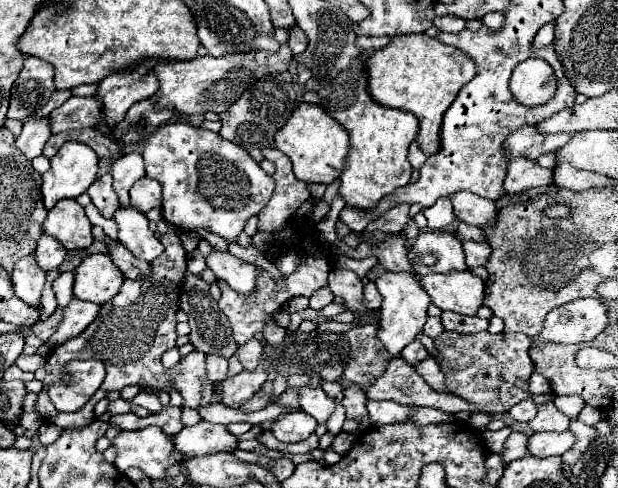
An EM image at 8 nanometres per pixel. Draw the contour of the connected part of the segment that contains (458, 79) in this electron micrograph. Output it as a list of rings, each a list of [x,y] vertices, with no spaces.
[[[415,33],[393,37],[387,47],[375,51],[367,59],[367,73],[369,93],[377,103],[385,107],[407,109],[419,119],[417,143],[429,157],[439,151],[439,131],[441,119],[447,111],[447,103],[453,103],[459,89],[469,79],[473,79],[477,69],[475,63],[467,55],[463,55],[463,51],[445,45],[425,33]]]

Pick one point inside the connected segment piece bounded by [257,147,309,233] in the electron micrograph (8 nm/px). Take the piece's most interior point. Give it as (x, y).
(290, 193)

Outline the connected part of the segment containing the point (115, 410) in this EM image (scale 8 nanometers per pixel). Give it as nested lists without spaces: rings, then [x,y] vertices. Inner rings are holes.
[[[117,399],[117,401],[111,401],[109,407],[107,407],[107,415],[113,417],[113,415],[119,415],[119,413],[129,413],[131,411],[131,405],[125,401],[125,399]]]

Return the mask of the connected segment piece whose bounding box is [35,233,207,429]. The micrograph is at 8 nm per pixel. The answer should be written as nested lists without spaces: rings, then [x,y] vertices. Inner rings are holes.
[[[167,233],[159,237],[165,251],[152,263],[151,272],[139,281],[125,279],[119,295],[115,299],[101,305],[99,319],[83,331],[83,335],[77,335],[75,339],[69,339],[61,347],[55,347],[47,359],[45,371],[47,377],[43,381],[43,391],[37,395],[35,409],[39,415],[43,415],[45,421],[59,425],[59,427],[85,427],[91,423],[91,409],[101,401],[109,391],[123,389],[127,385],[139,383],[139,385],[151,385],[159,389],[167,389],[167,379],[173,379],[183,393],[185,405],[183,407],[199,407],[201,405],[201,383],[207,377],[205,375],[205,355],[199,351],[189,353],[183,363],[179,363],[173,369],[165,369],[161,363],[163,351],[175,347],[175,325],[177,325],[177,309],[179,309],[179,283],[183,283],[183,275],[187,275],[187,251],[181,245],[181,239],[177,233]],[[71,359],[101,359],[107,367],[107,377],[99,391],[89,399],[89,403],[79,409],[79,413],[61,413],[53,407],[47,389],[51,383],[61,379],[63,363]],[[183,369],[183,371],[181,371]]]

